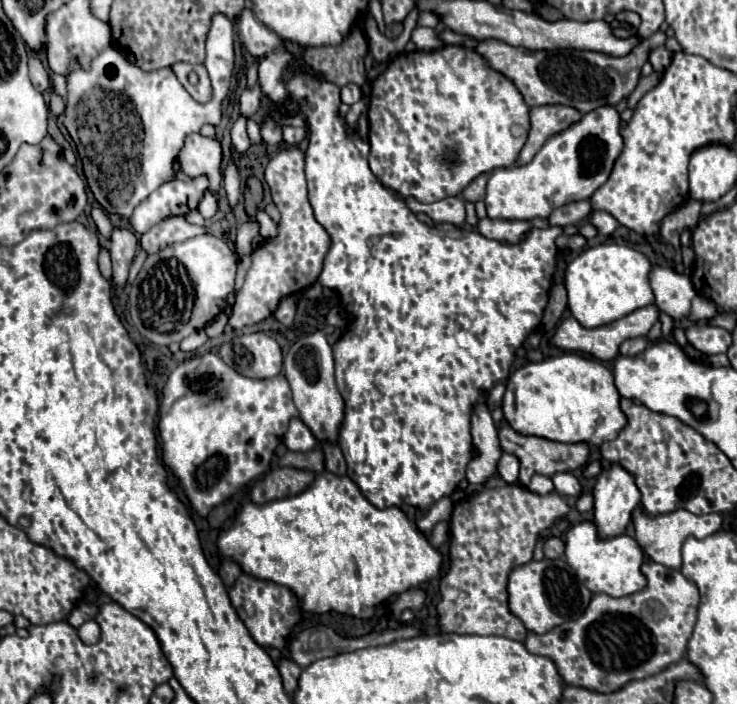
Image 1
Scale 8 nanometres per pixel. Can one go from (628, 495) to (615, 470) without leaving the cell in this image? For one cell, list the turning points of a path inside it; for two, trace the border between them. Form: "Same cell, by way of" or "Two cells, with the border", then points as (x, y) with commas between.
Same cell, by way of (630, 494)

